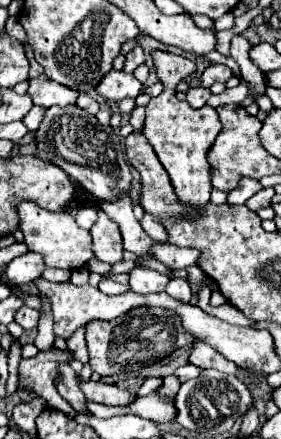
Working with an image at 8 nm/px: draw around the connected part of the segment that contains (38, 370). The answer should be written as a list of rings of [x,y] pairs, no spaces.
[[[52,347],[48,351],[40,351],[32,359],[22,359],[20,367],[18,367],[20,387],[36,391],[40,397],[44,397],[48,401],[48,405],[52,409],[62,411],[70,419],[76,417],[76,411],[60,397],[60,393],[56,391],[54,379],[58,375],[58,367],[62,363],[70,363],[72,359],[74,359],[74,353],[70,349]]]

